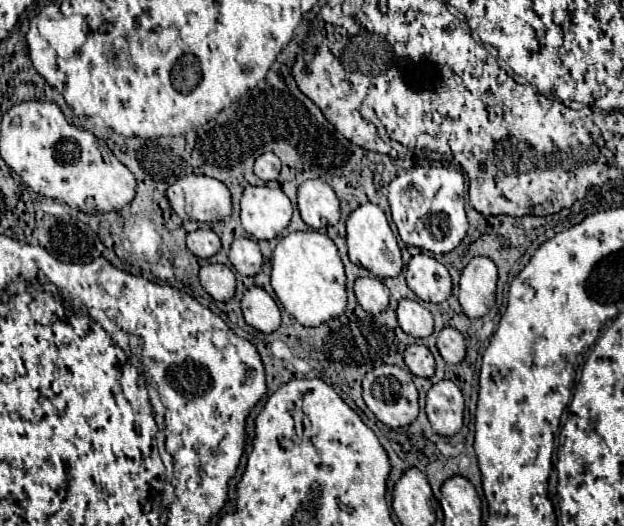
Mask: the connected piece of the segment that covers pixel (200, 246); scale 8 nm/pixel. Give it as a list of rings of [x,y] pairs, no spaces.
[[[199,229],[187,235],[187,247],[193,255],[201,259],[209,259],[219,253],[221,249],[221,239],[211,231],[211,229]]]

